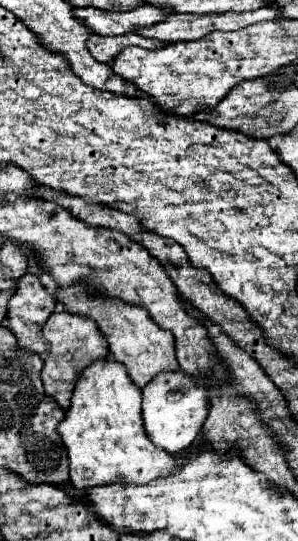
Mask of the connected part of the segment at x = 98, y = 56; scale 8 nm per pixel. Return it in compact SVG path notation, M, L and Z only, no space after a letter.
M91 34L87 38L87 48L91 52L91 56L103 64L111 64L113 58L117 56L117 52L121 52L127 46L143 46L149 50L155 50L159 46L165 46L159 40L151 40L151 38L143 38L139 34L123 34L123 36L95 36Z

